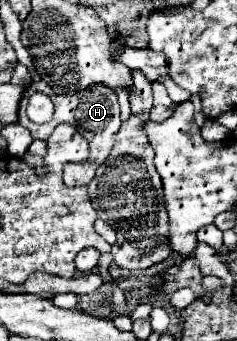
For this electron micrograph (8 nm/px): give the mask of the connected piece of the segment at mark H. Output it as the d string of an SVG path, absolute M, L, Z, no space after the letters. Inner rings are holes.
M32 82L26 92L24 92L24 98L20 102L20 124L24 128L28 128L32 132L34 138L38 140L46 140L54 128L60 124L60 122L72 122L76 128L80 128L82 136L92 142L92 150L94 152L100 152L100 158L92 156L90 160L94 162L94 168L100 166L104 162L104 158L108 156L108 152L112 150L112 144L114 144L114 134L120 130L120 106L118 106L118 96L108 90L106 86L92 86L92 88L86 88L86 90L80 90L76 94L68 94L68 96L58 96L58 94L52 94L50 88L44 84L44 82ZM34 92L46 92L52 100L54 100L54 106L56 106L56 112L54 112L54 120L52 122L46 122L46 124L34 124L26 118L26 104L28 104L28 94L34 94Z

